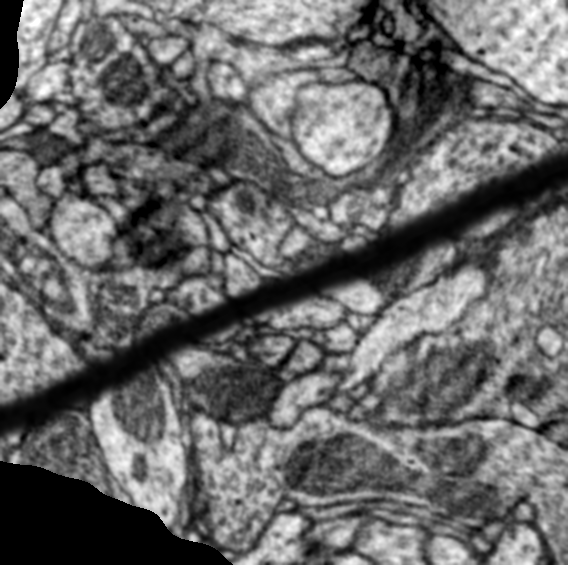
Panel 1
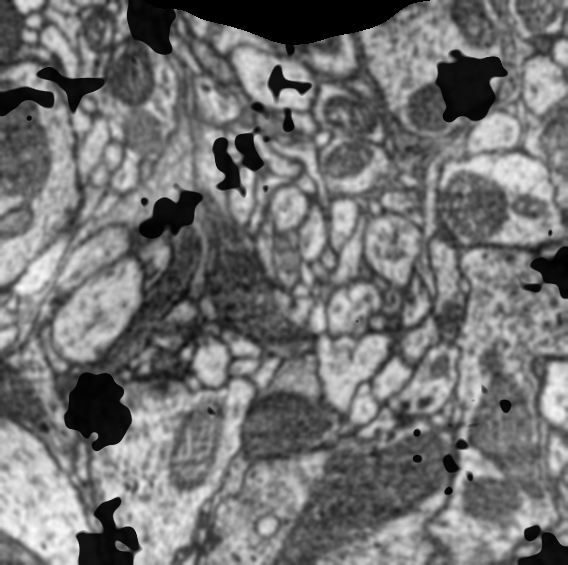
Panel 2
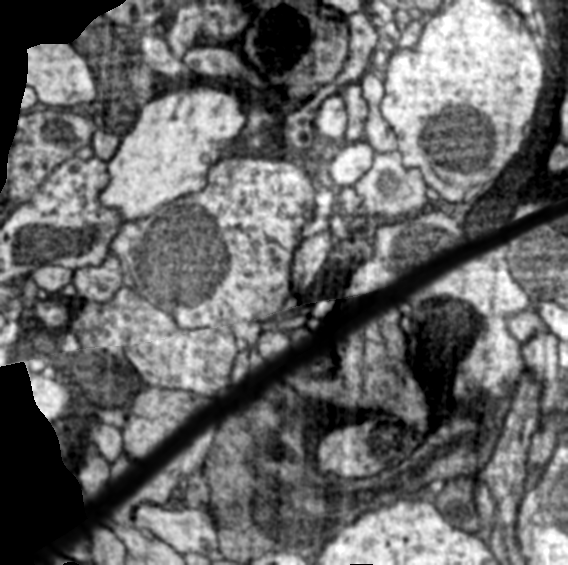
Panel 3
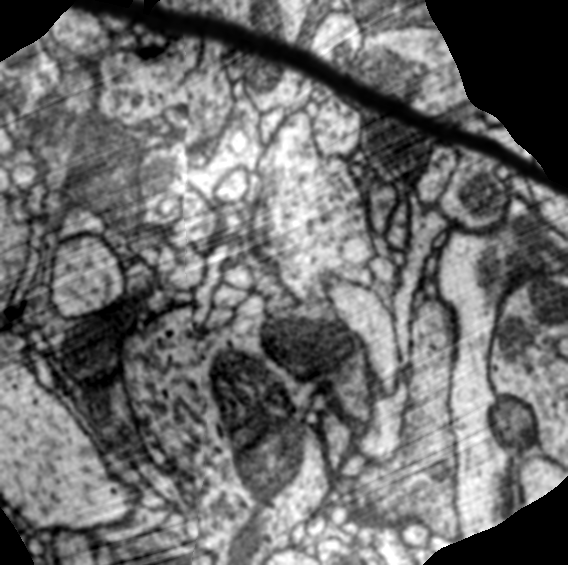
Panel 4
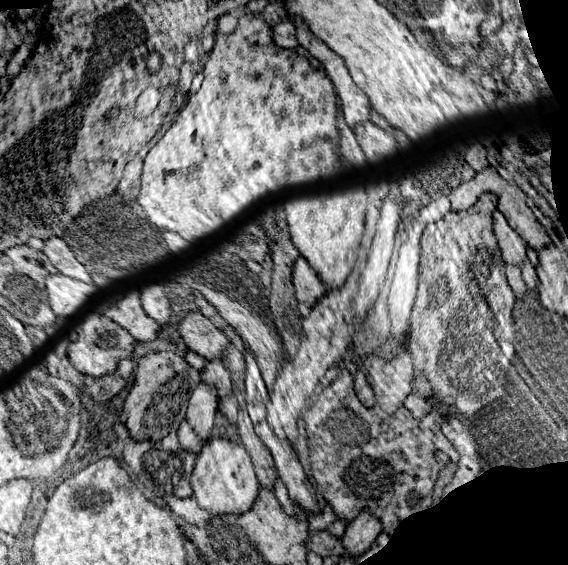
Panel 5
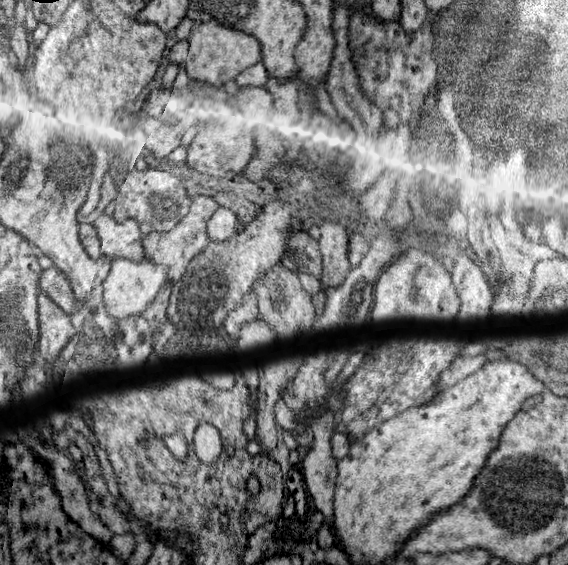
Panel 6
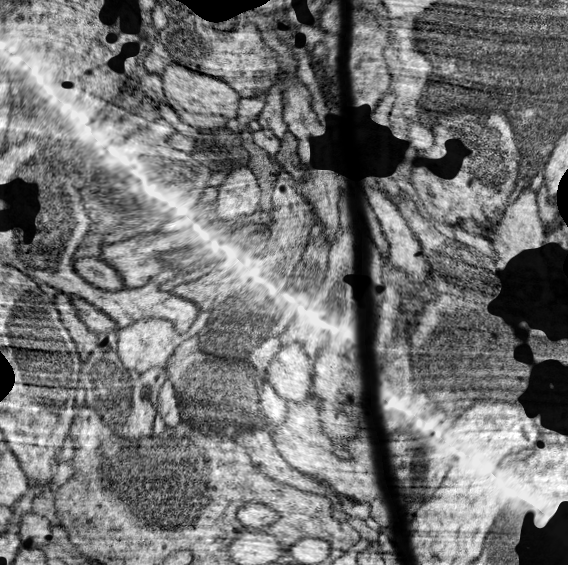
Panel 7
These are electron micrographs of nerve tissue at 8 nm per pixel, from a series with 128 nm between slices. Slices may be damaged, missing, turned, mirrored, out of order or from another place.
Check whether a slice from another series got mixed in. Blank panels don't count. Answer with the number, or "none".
3

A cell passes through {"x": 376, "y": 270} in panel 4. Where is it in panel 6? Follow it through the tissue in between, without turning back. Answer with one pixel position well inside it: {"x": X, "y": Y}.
{"x": 129, "y": 289}

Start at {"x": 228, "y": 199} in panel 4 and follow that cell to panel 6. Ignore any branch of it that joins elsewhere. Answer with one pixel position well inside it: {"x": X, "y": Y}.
{"x": 222, "y": 147}

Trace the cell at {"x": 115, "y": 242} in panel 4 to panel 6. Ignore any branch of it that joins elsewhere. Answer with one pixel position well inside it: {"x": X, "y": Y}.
{"x": 358, "y": 246}

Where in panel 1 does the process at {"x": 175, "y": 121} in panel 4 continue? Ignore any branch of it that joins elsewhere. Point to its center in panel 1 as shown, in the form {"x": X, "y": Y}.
{"x": 190, "y": 222}

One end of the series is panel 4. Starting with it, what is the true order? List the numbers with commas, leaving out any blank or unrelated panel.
4, 1, 2, 5, 7, 6

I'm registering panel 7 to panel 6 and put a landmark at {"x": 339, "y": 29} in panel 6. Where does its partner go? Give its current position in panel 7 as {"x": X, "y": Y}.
{"x": 303, "y": 64}

